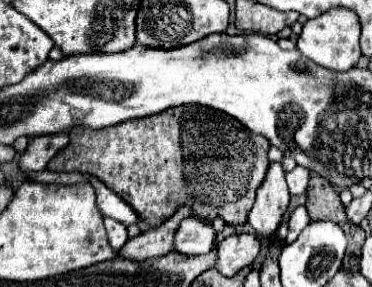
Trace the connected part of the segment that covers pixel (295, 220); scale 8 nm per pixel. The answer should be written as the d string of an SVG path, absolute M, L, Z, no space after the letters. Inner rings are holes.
M296 207L294 213L292 213L290 219L288 219L288 235L286 235L286 243L296 241L296 237L304 231L304 227L306 227L308 223L310 223L310 217L308 217L306 207Z

